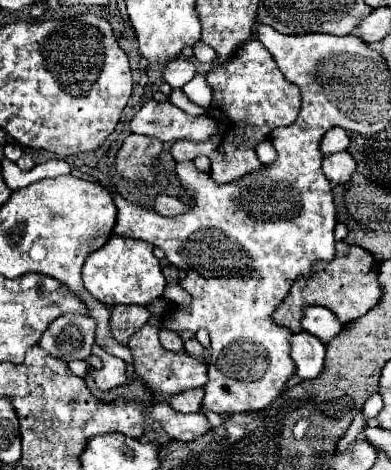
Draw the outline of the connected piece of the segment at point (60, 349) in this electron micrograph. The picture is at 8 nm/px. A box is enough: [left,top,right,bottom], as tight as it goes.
[40,313,94,361]

